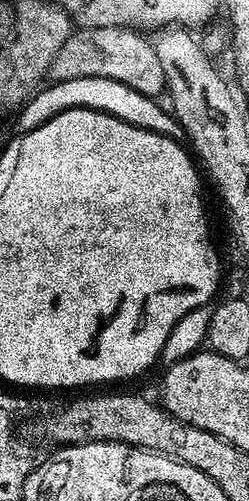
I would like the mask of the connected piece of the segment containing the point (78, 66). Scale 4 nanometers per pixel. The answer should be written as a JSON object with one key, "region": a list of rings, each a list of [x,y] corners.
{"region":[[[130,28],[96,29],[85,30],[83,34],[73,33],[52,62],[52,68],[48,70],[48,79],[55,84],[75,81],[78,78],[109,78],[110,81],[122,82],[136,89],[138,93],[155,100],[161,98],[160,94],[165,94],[168,86],[166,73],[162,69],[162,61],[158,61],[153,40]]]}

